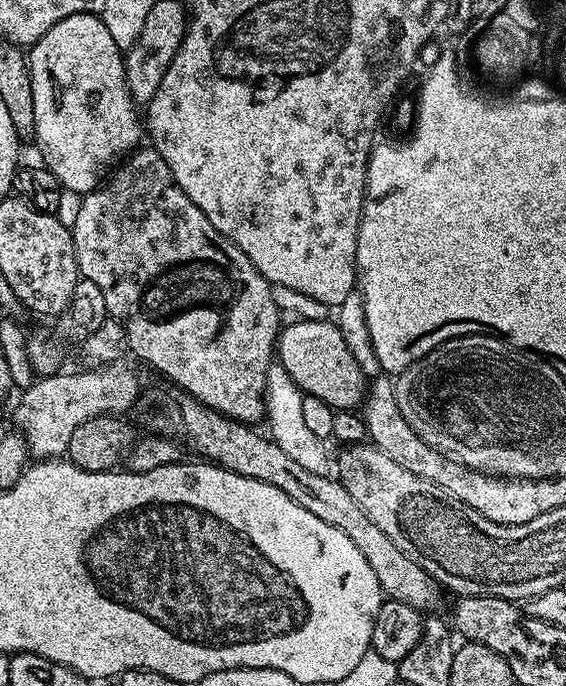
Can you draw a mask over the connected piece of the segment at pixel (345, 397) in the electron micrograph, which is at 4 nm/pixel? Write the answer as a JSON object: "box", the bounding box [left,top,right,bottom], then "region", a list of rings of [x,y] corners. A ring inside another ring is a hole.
{"box":[278,319,366,410],"region":[[[330,319],[300,320],[281,327],[278,364],[301,389],[305,397],[328,404],[332,410],[356,410],[366,396],[366,377],[354,355],[347,349],[340,329]]]}

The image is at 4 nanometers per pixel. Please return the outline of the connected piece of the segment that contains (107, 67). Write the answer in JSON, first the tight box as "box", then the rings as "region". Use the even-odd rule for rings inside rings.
{"box":[26,12,142,194],"region":[[[83,12],[70,14],[50,26],[50,30],[46,30],[46,34],[31,45],[26,59],[30,86],[34,90],[34,144],[44,151],[51,179],[64,190],[69,188],[79,194],[94,191],[109,175],[113,165],[123,161],[141,143],[142,120],[136,117],[138,108],[132,103],[132,95],[126,86],[121,48],[116,45],[114,38],[110,38],[110,30],[106,30],[99,15]]]}

